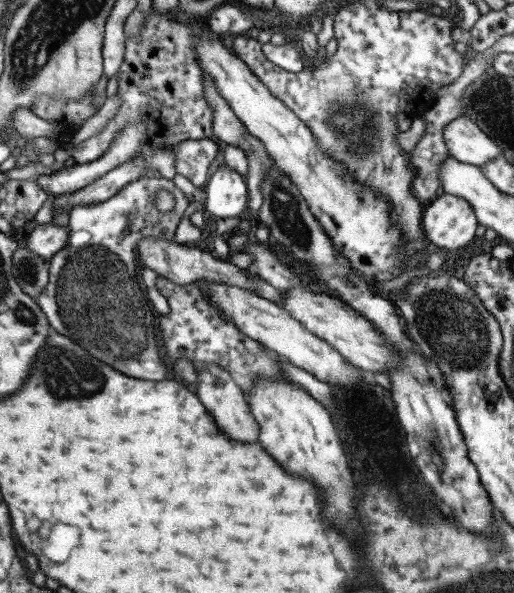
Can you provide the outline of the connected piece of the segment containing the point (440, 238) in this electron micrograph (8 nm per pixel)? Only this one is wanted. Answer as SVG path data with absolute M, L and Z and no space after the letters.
M440 193L422 213L422 227L433 249L459 249L477 233L475 212L468 201L455 195Z

